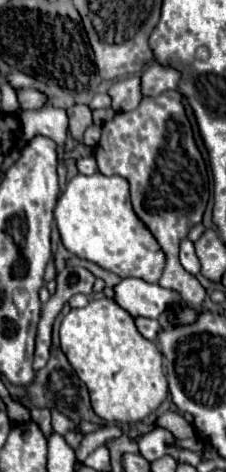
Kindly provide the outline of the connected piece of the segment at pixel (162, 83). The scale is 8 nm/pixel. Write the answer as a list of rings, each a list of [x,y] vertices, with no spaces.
[[[153,63],[143,75],[141,75],[141,87],[143,87],[143,95],[159,95],[163,91],[169,89],[177,89],[179,81],[181,81],[181,71],[177,71],[175,67],[169,65],[161,65],[161,63]]]

